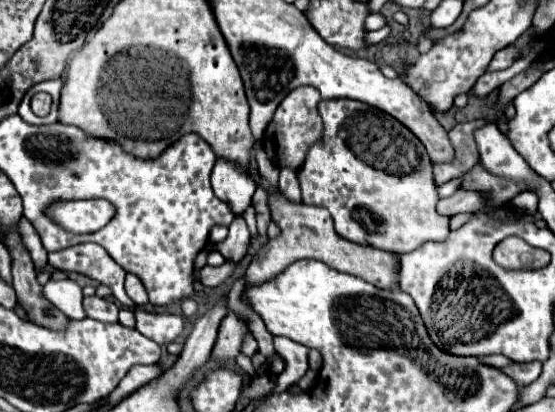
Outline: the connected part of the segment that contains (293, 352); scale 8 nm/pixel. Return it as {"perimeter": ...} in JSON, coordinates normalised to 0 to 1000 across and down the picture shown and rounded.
{"perimeter":[[[494,818],[494,842],[497,842],[497,857],[508,862],[515,881],[497,930],[497,949],[512,954],[526,930],[537,930],[544,910],[555,900],[555,842],[537,837],[519,818]]]}

